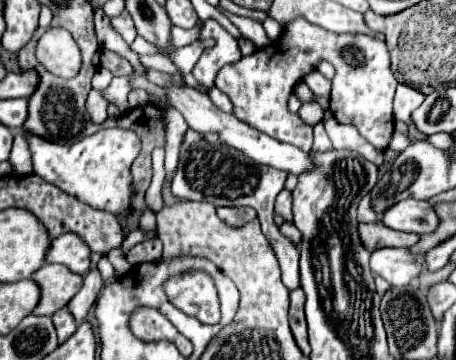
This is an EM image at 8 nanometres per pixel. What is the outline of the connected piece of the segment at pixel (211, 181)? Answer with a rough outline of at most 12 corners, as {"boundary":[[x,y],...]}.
{"boundary":[[189,128],[171,190],[213,206],[253,206],[283,284],[299,250],[275,224],[287,172],[205,142]]}

